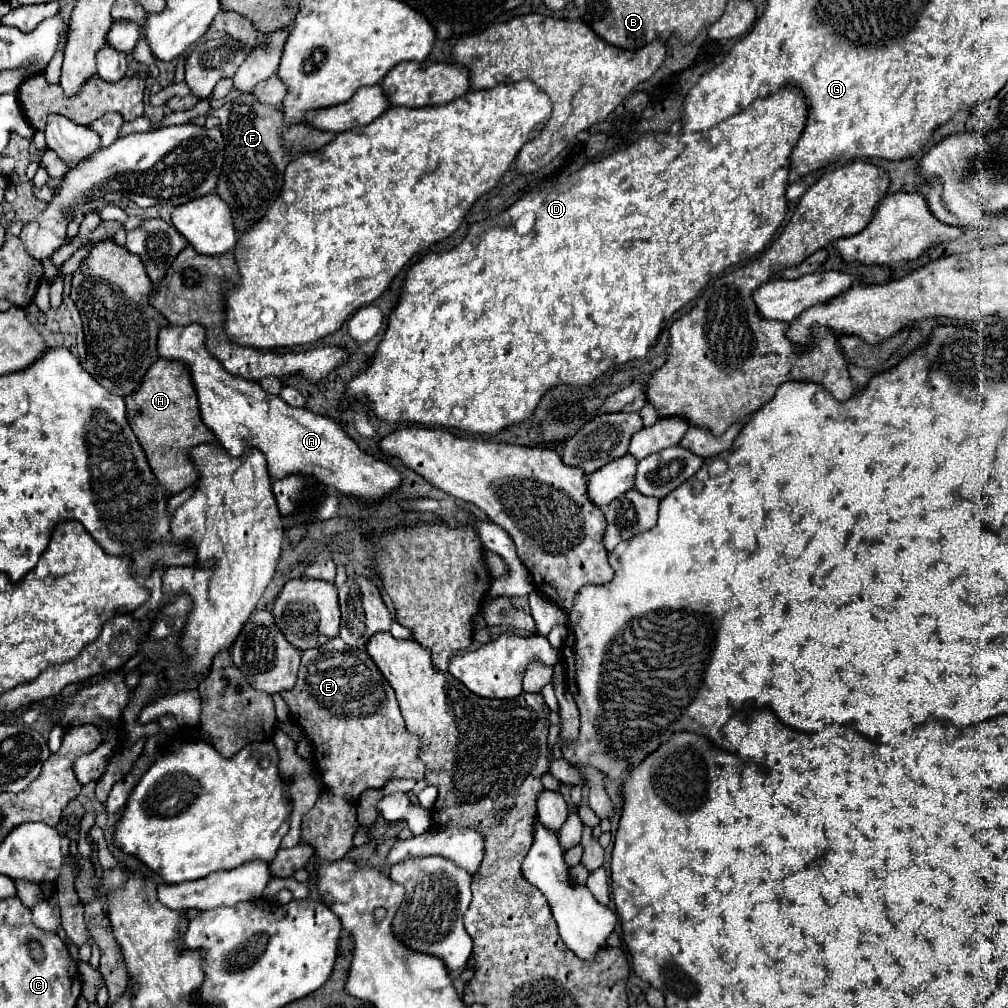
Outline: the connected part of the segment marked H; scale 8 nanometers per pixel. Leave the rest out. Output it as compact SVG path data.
M157 359L141 387L131 395L131 399L125 399L129 423L135 431L139 443L143 445L149 465L159 479L161 485L165 485L169 491L179 493L185 487L191 487L199 479L199 469L189 459L189 451L203 443L217 443L215 433L207 429L207 425L201 421L201 411L195 395L195 387L191 383L189 367L181 361L169 361L169 359Z

